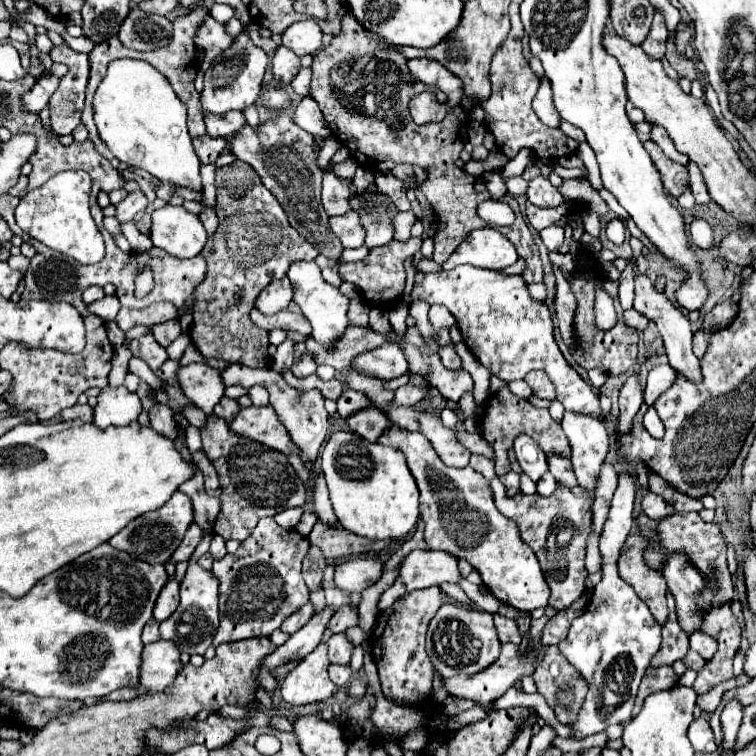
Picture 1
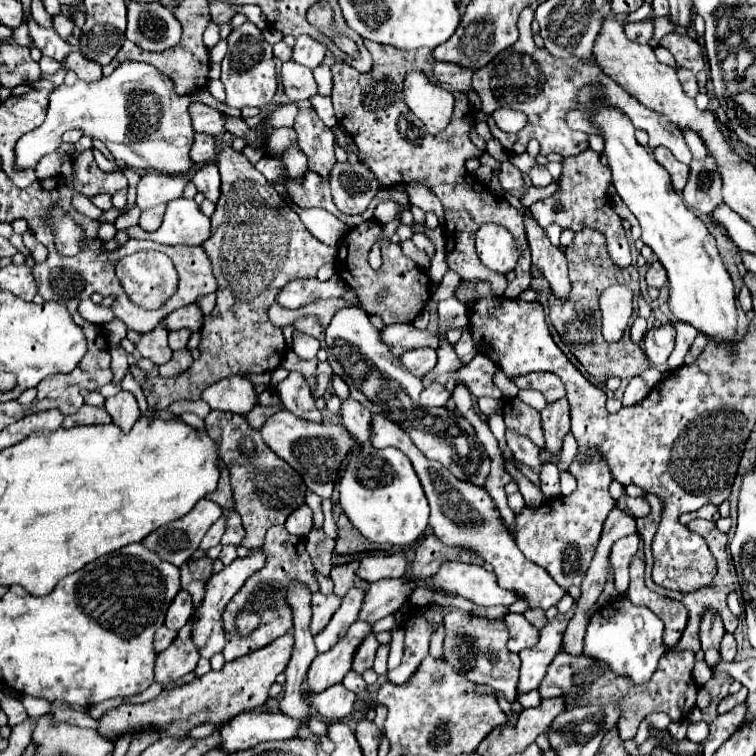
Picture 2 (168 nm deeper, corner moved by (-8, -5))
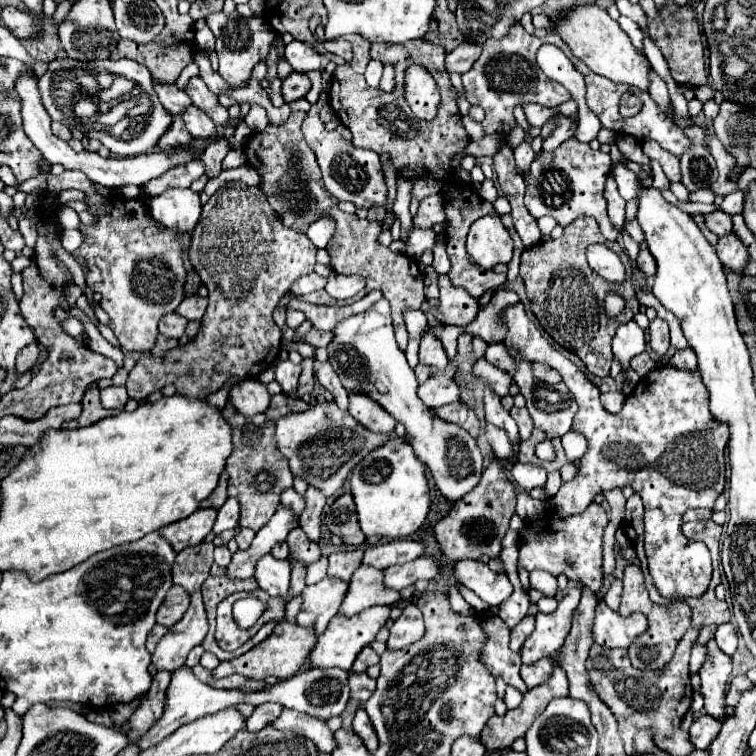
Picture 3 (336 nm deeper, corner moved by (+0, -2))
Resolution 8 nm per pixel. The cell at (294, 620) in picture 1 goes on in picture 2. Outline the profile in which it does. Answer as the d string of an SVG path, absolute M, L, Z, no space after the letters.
M320 591L314 593L312 597L312 625L310 625L310 631L314 635L318 635L332 619L332 615L336 613L336 609L340 607L342 599L338 595L322 595Z

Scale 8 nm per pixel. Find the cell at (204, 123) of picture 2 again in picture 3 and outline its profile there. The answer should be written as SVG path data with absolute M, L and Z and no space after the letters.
M154 82L154 88L156 88L158 98L162 100L164 108L168 112L172 112L172 114L182 114L186 108L192 106L190 96L186 96L186 92L178 90L174 84L170 86L170 84L158 84L158 82Z

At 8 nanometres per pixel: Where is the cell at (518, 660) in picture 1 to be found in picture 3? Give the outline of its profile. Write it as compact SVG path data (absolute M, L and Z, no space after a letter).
M570 588L552 614L536 614L536 630L520 648L522 664L534 664L540 658L554 656L570 632L570 616L580 602L580 588Z

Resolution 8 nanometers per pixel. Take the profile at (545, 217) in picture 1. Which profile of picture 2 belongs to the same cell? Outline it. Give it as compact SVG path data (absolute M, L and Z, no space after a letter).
M586 149L574 157L564 159L562 163L562 175L558 179L558 193L554 193L550 199L536 201L530 207L532 217L538 221L542 229L546 229L550 223L558 223L564 229L570 231L582 231L584 227L594 227L602 231L608 239L608 253L620 267L628 267L630 257L630 245L622 227L622 219L612 211L612 205L608 203L608 185L610 185L610 167L600 163L600 155L592 149Z

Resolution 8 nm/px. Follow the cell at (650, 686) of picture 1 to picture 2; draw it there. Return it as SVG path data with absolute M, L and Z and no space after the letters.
M668 649L654 675L650 677L648 683L644 685L634 685L630 679L616 675L614 671L608 669L602 661L594 657L572 657L560 651L554 661L550 663L538 693L540 697L566 697L566 707L576 707L576 705L606 705L607 703L617 703L621 714L618 721L619 736L623 741L634 739L640 721L655 711L662 711L670 715L672 721L684 721L688 713L696 705L696 691L698 685L694 683L692 677L692 667L694 667L694 651L676 651Z

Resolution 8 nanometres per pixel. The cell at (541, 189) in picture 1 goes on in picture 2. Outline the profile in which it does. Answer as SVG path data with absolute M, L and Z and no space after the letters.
M538 163L530 169L528 177L530 177L532 185L536 185L536 187L546 187L546 185L550 185L550 183L554 181L554 179L552 179L552 175L548 173L548 169L546 169L544 165L538 165Z

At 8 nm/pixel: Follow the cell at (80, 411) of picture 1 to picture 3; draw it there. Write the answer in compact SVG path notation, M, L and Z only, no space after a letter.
M90 388L86 394L84 394L84 400L82 400L82 414L78 418L78 426L90 426L102 418L108 418L112 414L118 414L114 410L106 410L102 408L100 404L100 396L98 396L98 390L96 388Z

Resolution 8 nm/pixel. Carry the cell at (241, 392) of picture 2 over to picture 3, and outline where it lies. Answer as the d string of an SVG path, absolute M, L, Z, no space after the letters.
M242 380L230 388L228 400L234 404L234 408L244 416L260 414L270 404L270 394L264 384L258 380Z

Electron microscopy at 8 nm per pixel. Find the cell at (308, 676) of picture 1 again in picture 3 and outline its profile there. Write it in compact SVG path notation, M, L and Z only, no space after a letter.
M370 606L352 618L334 616L334 620L330 620L326 632L318 638L316 646L310 652L310 666L322 668L322 670L326 670L326 668L350 670L356 654L376 638L376 632L386 624L388 616L390 616L390 606Z

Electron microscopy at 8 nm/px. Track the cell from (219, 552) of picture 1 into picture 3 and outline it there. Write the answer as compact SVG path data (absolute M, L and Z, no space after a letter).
M216 546L216 548L214 548L214 562L216 562L218 566L226 568L228 562L230 562L230 558L232 558L232 554L230 554L230 550L228 550L226 546Z

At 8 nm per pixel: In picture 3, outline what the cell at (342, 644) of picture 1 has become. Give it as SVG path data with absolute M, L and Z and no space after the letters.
M366 646L366 648L362 648L362 652L356 656L356 660L354 660L354 664L352 664L352 670L354 672L366 672L366 668L368 666L372 666L372 664L378 664L378 654L370 648L370 646Z

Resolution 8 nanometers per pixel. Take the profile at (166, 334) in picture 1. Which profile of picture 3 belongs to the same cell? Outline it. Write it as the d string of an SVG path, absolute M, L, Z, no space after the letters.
M166 314L162 320L160 320L160 334L164 334L166 338L180 338L184 334L184 328L186 328L186 320L178 314Z

